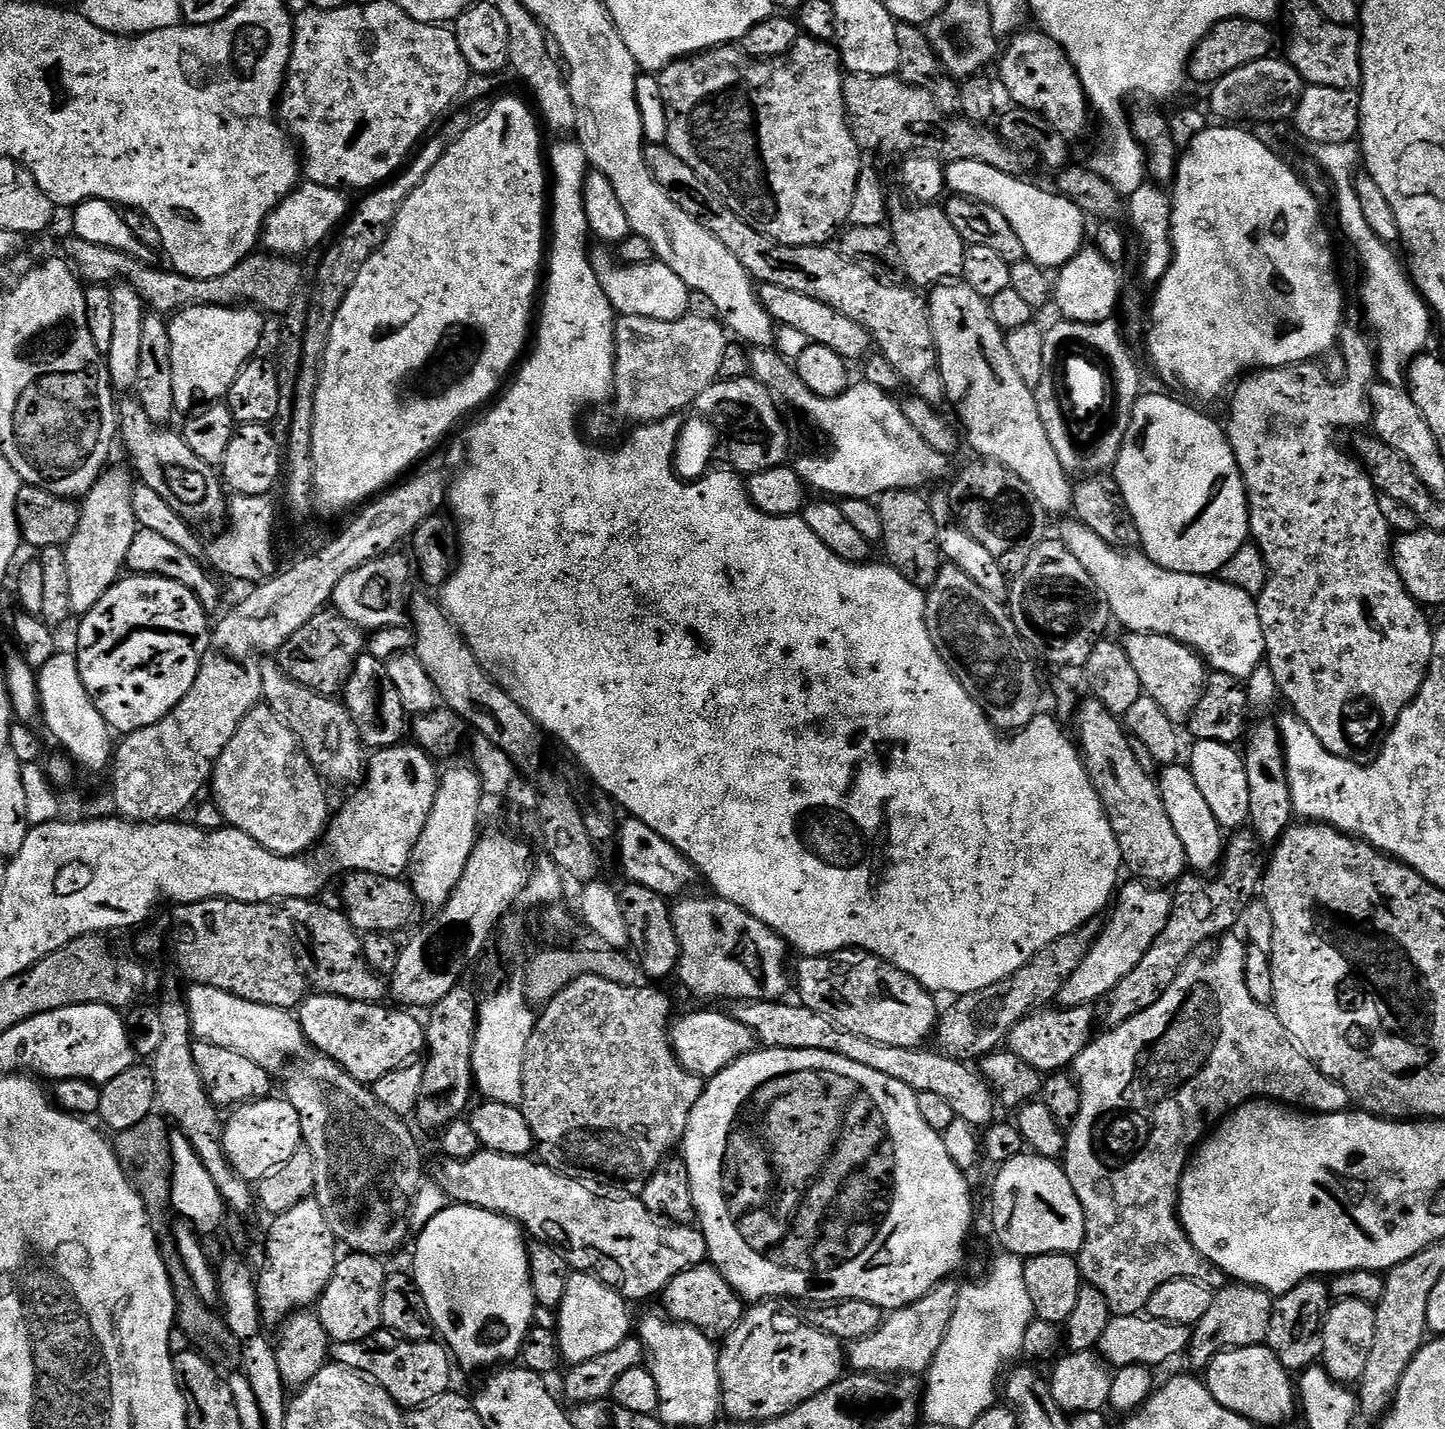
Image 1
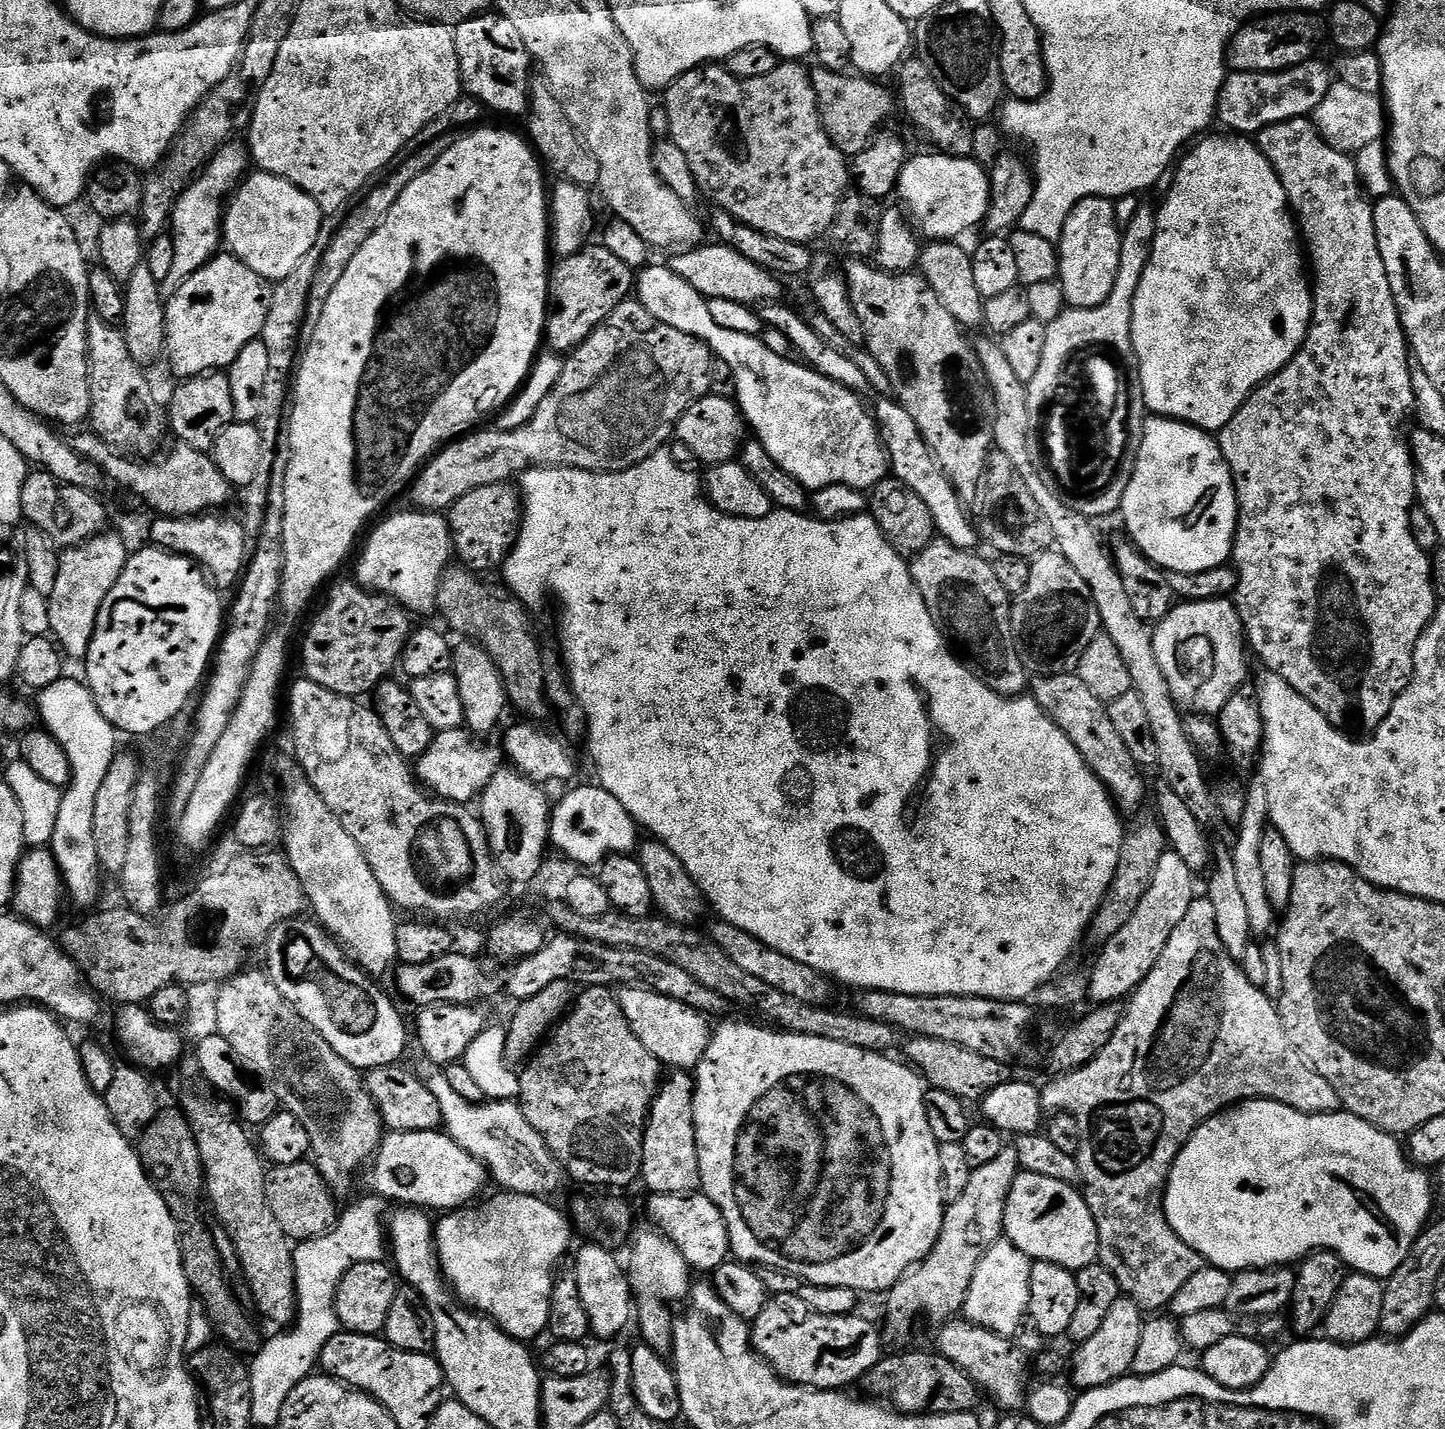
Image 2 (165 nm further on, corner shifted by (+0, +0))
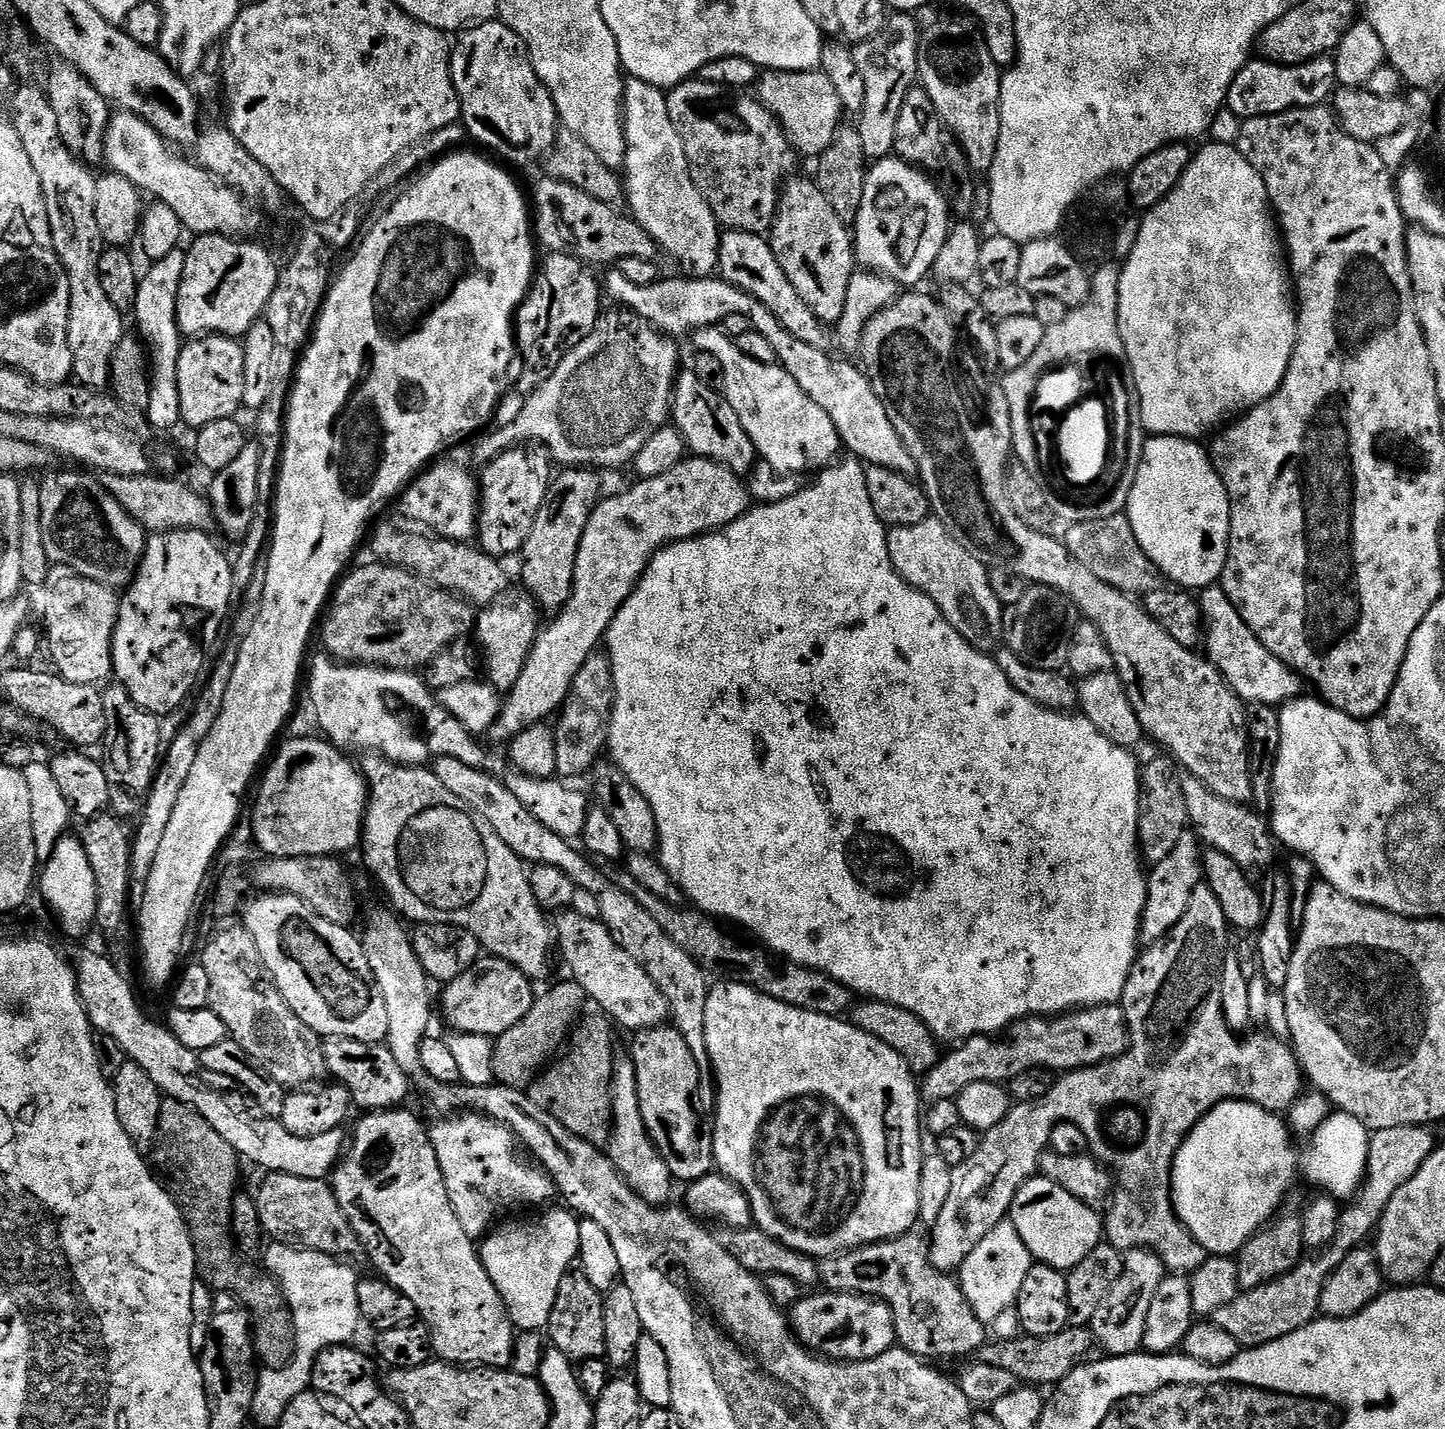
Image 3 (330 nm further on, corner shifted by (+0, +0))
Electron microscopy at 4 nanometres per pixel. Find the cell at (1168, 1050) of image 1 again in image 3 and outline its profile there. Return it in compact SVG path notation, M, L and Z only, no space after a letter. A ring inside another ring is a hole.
M1200 883L1194 890L1194 894L1190 898L1190 906L1186 910L1186 914L1178 922L1178 926L1174 926L1174 930L1170 930L1170 934L1165 936L1159 944L1153 944L1147 950L1141 951L1136 963L1132 966L1132 972L1128 975L1128 981L1124 987L1122 997L1122 1007L1128 1023L1128 1049L1117 1060L1107 1060L1106 1063L1099 1064L1093 1068L1079 1068L1076 1072L1061 1075L1053 1083L1051 1090L1040 1100L1035 1100L1033 1104L1013 1103L1012 1109L1008 1112L1006 1118L998 1126L994 1126L994 1130L983 1133L978 1146L978 1154L974 1154L974 1158L969 1158L967 1162L962 1162L962 1166L952 1169L950 1198L947 1200L945 1208L942 1209L942 1214L938 1214L938 1222L931 1225L930 1228L932 1236L930 1235L928 1256L938 1271L952 1274L959 1270L966 1262L966 1258L970 1258L970 1254L974 1251L974 1246L978 1246L978 1242L982 1242L982 1238L986 1238L986 1234L990 1234L990 1230L994 1230L994 1226L1002 1223L1011 1213L1012 1203L1016 1197L1018 1187L1016 1172L1024 1172L1028 1168L1028 1124L1051 1126L1062 1122L1070 1122L1074 1126L1078 1126L1078 1130L1082 1130L1082 1134L1086 1134L1089 1153L1095 1156L1105 1168L1109 1169L1114 1177L1112 1199L1107 1205L1106 1215L1102 1220L1102 1232L1107 1243L1113 1244L1118 1251L1123 1253L1133 1252L1139 1248L1150 1250L1154 1254L1158 1254L1158 1258L1162 1258L1164 1267L1169 1273L1178 1276L1191 1277L1192 1273L1198 1270L1198 1266L1202 1266L1202 1262L1208 1260L1209 1252L1192 1237L1190 1230L1178 1218L1176 1205L1172 1202L1172 1167L1176 1161L1178 1150L1184 1145L1184 1139L1190 1135L1194 1130L1194 1126L1208 1111L1222 1102L1227 1100L1249 1100L1251 1104L1262 1106L1268 1112L1284 1114L1300 1099L1306 1088L1306 1077L1302 1061L1285 1041L1276 1039L1271 1034L1263 1034L1264 1036L1249 1035L1247 1037L1249 1040L1243 1044L1240 1041L1243 1039L1229 1028L1222 1006L1222 970L1224 969L1224 960L1230 954L1228 935L1230 935L1228 919L1226 914L1222 914L1222 905L1219 904L1218 897L1214 895L1214 890L1210 890L1208 884Z

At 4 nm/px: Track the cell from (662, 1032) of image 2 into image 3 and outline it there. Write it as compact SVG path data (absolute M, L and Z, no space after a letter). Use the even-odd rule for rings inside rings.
M564 910L554 920L554 932L558 937L558 952L568 963L571 979L587 994L589 1001L597 1004L599 1011L613 1025L629 1028L632 1034L648 1028L661 1027L669 1019L666 994L654 986L654 978L614 942L610 930L599 919L582 917L573 910Z

